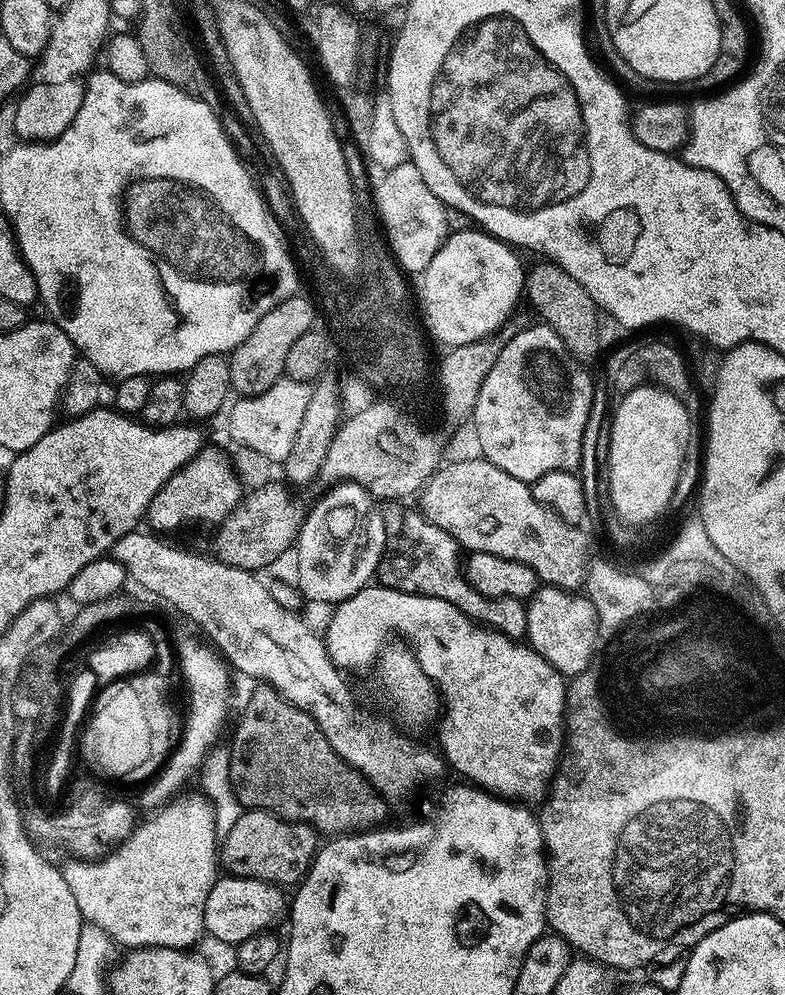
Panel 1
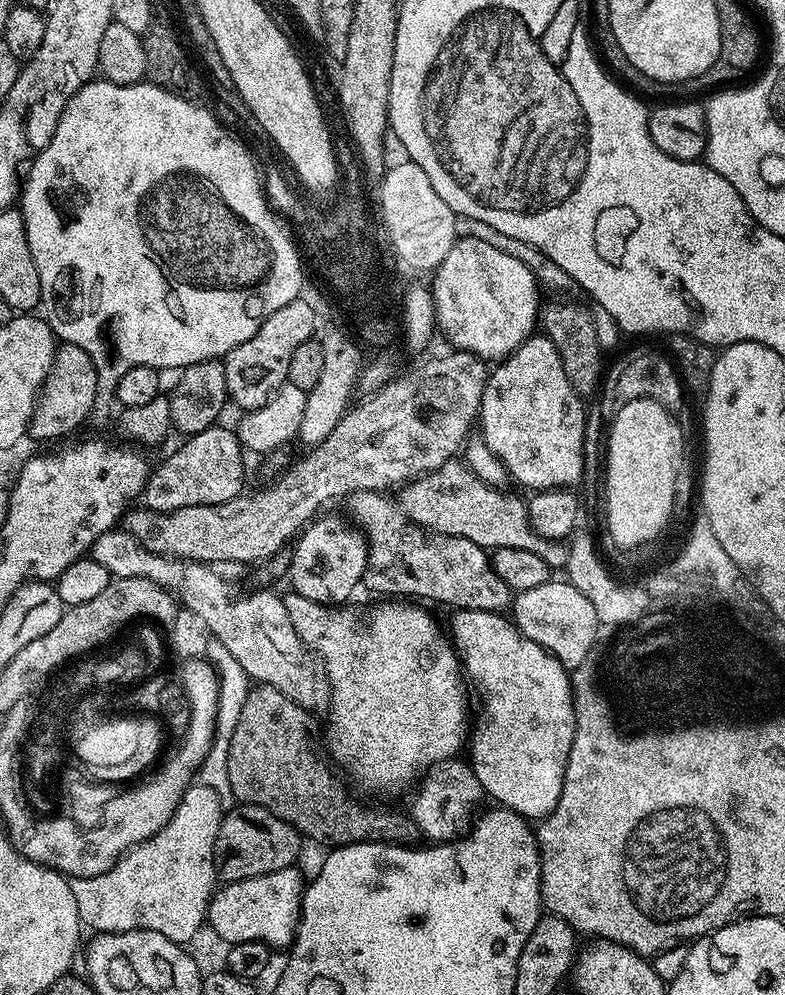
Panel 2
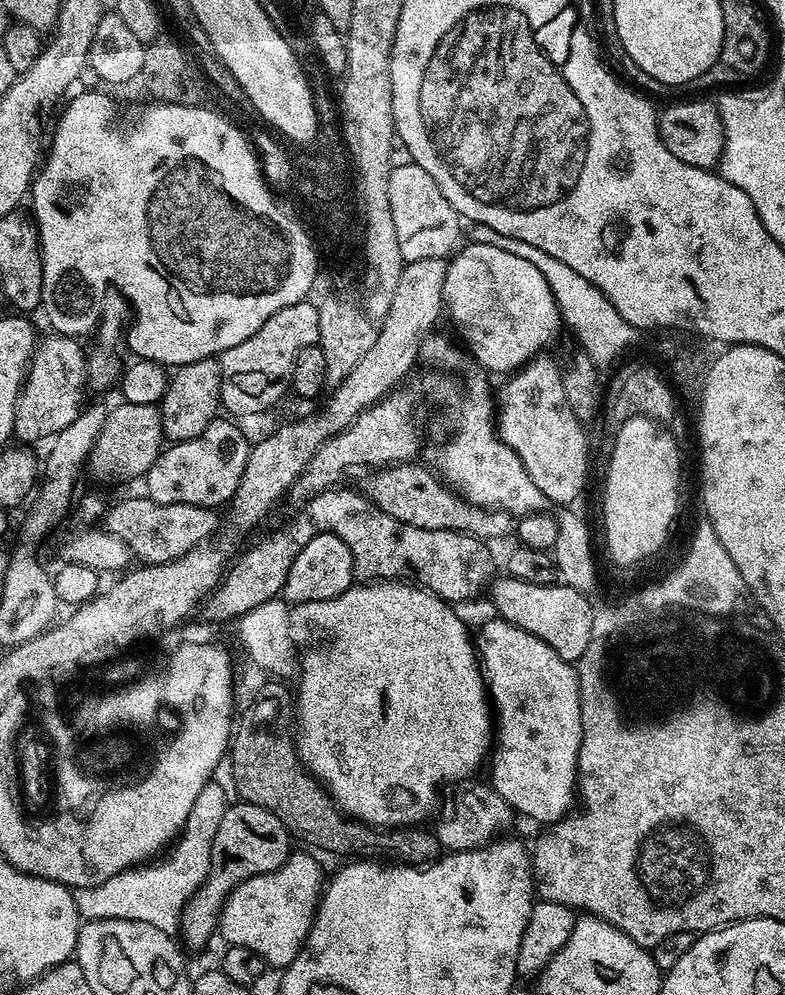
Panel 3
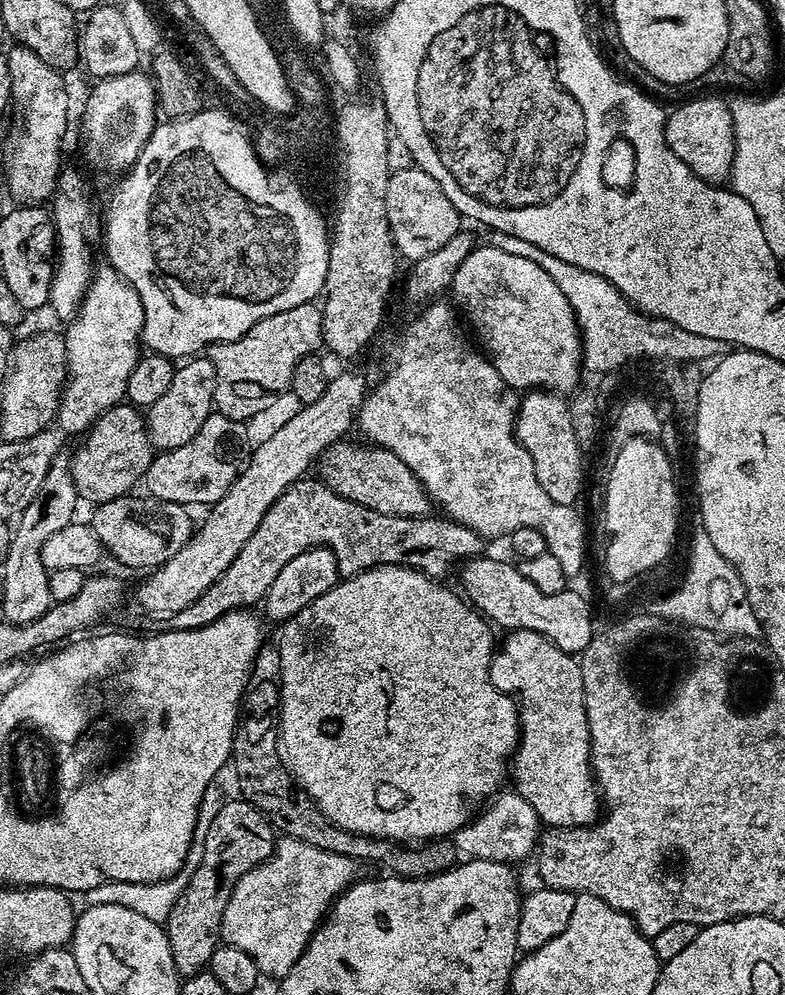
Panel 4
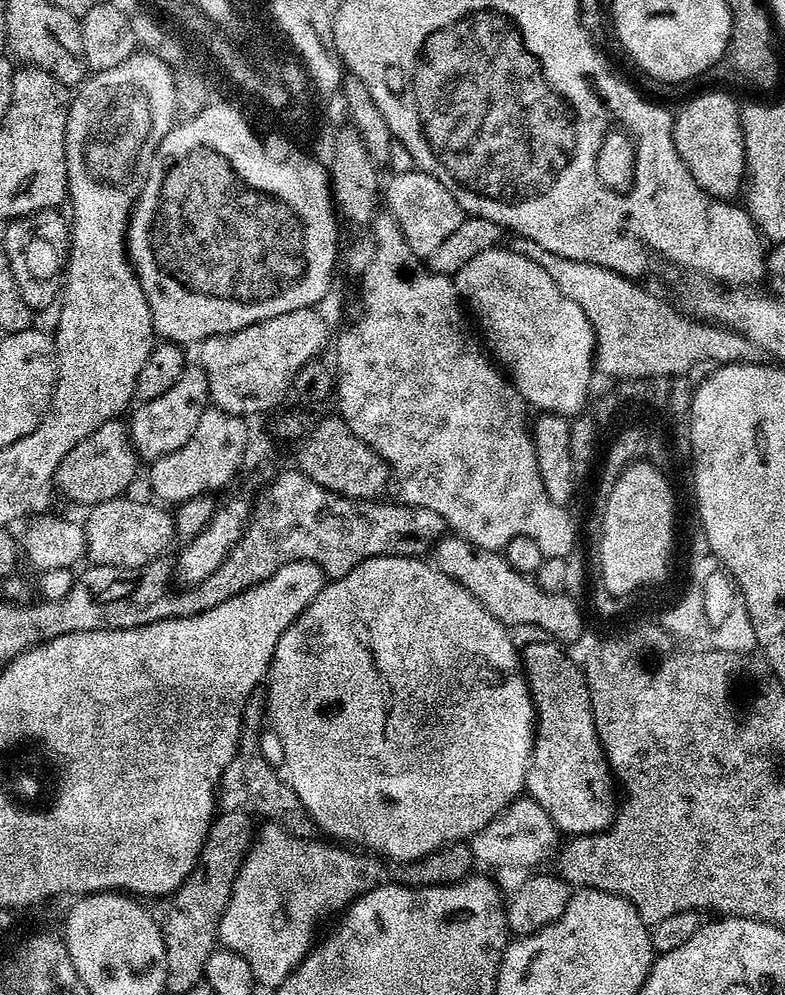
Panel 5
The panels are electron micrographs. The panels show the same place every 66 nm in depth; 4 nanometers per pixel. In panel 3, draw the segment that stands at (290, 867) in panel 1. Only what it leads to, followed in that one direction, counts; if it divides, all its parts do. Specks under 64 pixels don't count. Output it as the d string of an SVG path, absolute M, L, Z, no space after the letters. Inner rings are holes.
M243 802L229 803L214 833L209 872L181 911L179 939L192 948L206 947L208 939L217 935L224 899L248 877L273 872L286 863L290 855L288 840L290 841L288 827L274 818L270 810L262 810L262 806Z

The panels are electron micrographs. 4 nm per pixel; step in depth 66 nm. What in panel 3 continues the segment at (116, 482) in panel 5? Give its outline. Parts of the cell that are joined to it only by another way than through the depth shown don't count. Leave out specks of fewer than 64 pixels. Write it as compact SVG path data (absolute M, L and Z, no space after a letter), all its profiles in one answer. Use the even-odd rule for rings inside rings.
M123 402L108 412L96 441L92 444L92 453L86 460L86 468L92 471L96 480L136 480L148 475L150 466L166 447L166 437L162 426L162 414L155 404L134 406Z

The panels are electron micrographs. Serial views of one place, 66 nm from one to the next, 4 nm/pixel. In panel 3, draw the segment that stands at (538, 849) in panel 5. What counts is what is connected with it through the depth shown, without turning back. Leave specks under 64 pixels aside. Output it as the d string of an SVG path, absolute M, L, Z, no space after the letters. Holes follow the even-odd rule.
M469 778L467 780L459 781L451 789L452 797L448 800L448 805L443 808L439 813L440 825L434 828L438 842L440 843L441 849L447 850L448 852L465 852L471 848L480 848L483 844L487 844L499 837L512 824L514 819L514 813L512 807L503 800L503 798L495 792L492 788L491 783L485 782L484 784L480 781L480 778Z

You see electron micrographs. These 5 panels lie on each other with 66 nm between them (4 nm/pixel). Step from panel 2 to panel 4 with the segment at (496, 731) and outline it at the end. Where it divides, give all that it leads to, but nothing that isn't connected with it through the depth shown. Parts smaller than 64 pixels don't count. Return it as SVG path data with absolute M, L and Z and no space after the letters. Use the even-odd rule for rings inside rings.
M534 630L509 631L504 645L495 649L488 673L500 692L513 697L520 710L520 742L510 761L510 780L514 790L534 808L541 825L548 828L586 828L602 815L602 797L592 775L590 726L586 722L586 702L582 690L582 670L573 653L558 650L554 642Z

